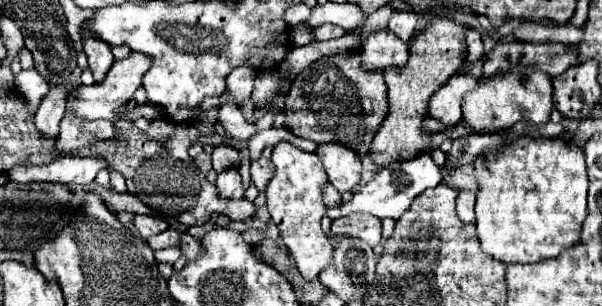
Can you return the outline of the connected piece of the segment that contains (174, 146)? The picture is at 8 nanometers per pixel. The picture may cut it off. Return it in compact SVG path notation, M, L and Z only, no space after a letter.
M176 125L176 135L170 141L166 141L166 143L152 141L144 131L124 131L122 139L116 141L116 145L114 145L114 141L98 141L94 145L78 149L76 153L80 153L80 155L90 155L92 153L96 157L104 157L108 161L110 169L120 171L126 177L128 193L136 195L142 203L146 203L156 213L160 213L164 217L170 217L170 219L176 219L176 221L184 223L186 227L200 225L200 207L212 207L212 213L222 213L222 215L230 217L232 221L248 221L248 219L252 219L256 215L256 209L254 209L254 205L248 199L238 199L238 201L236 199L220 199L216 185L210 185L206 175L202 171L198 171L194 161L190 161L188 147L198 137L200 137L200 131L194 125Z

